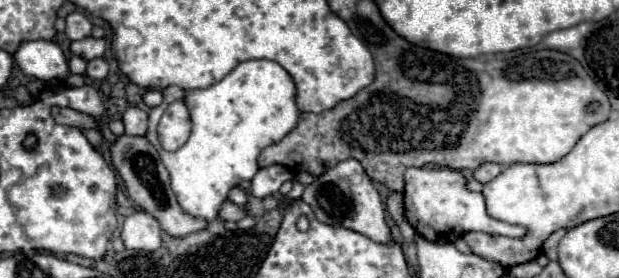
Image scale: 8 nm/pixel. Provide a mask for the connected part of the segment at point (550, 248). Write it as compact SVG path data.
M557 230L557 232L553 232L549 238L547 238L547 242L543 244L543 254L549 258L549 260L557 260L557 244L559 244L559 240L565 236L565 230Z

